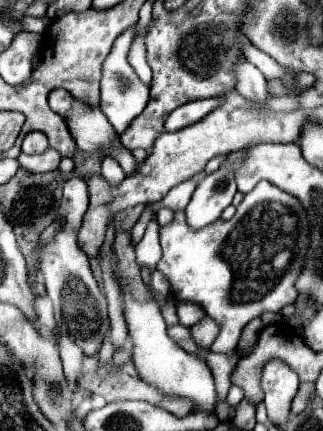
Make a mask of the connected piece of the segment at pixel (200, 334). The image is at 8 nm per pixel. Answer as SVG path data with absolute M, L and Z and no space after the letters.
M205 317L201 323L191 327L191 335L193 335L193 339L197 339L201 343L201 347L209 349L211 343L215 341L215 335L219 335L219 325L215 321L211 321L209 317Z

